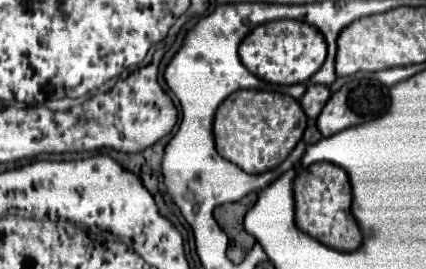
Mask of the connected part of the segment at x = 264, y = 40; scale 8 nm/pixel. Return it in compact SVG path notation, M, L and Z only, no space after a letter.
M275 20L265 22L249 32L239 46L239 58L243 66L257 78L271 84L299 84L307 82L325 62L327 44L323 34L299 20Z

